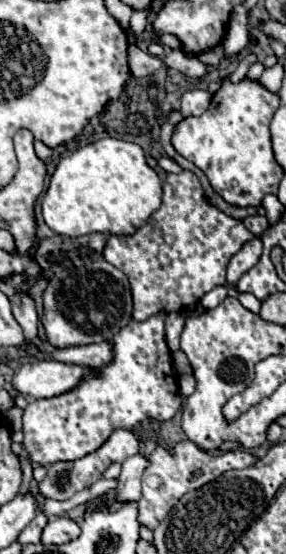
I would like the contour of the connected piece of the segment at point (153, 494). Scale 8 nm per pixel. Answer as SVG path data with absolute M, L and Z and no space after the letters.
M191 441L177 443L169 453L167 451L153 451L149 455L149 459L151 459L151 465L143 473L143 495L139 499L139 523L149 529L155 529L187 491L203 487L205 483L217 479L225 471L245 469L245 467L251 467L259 461L257 455L253 455L245 449L227 451L223 455L211 455L209 451L199 449Z

